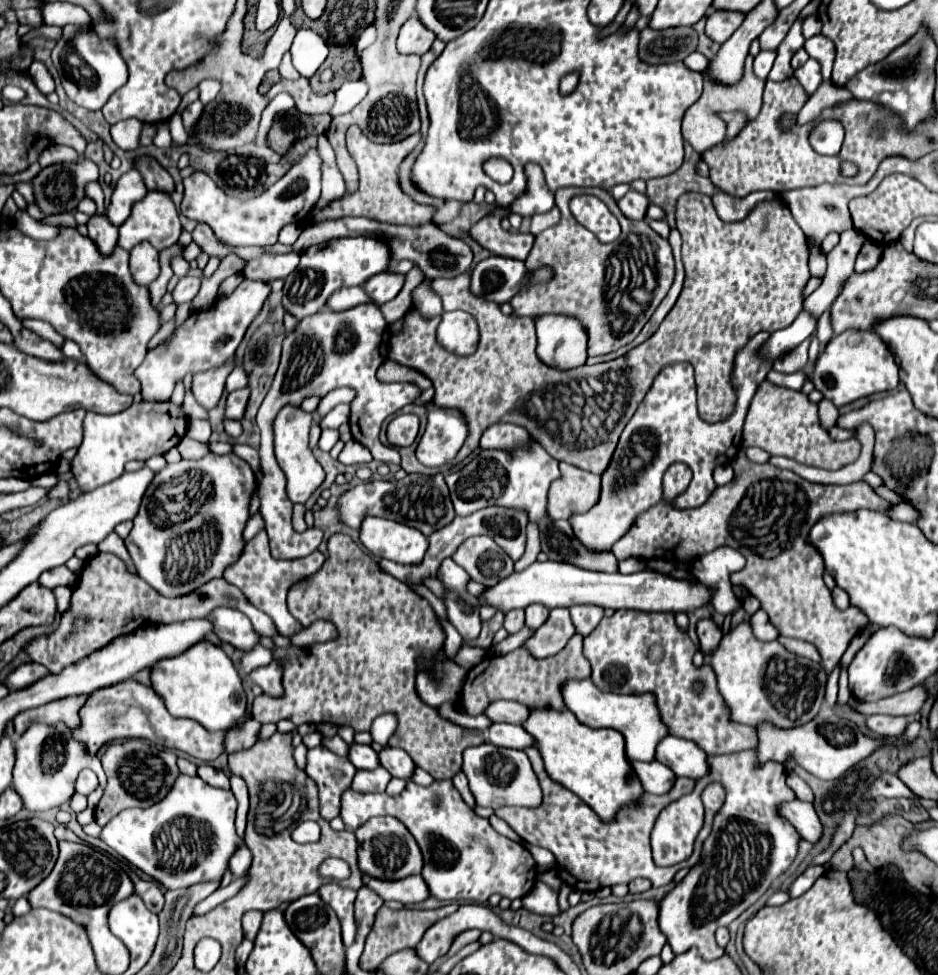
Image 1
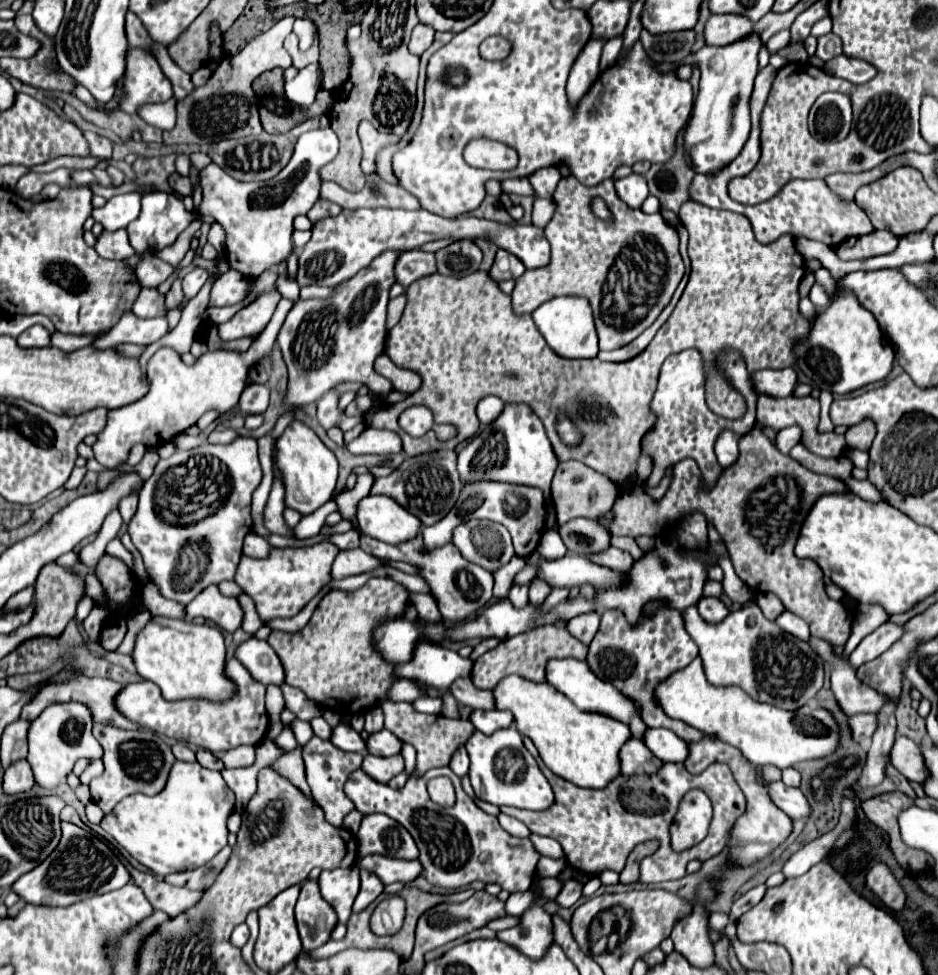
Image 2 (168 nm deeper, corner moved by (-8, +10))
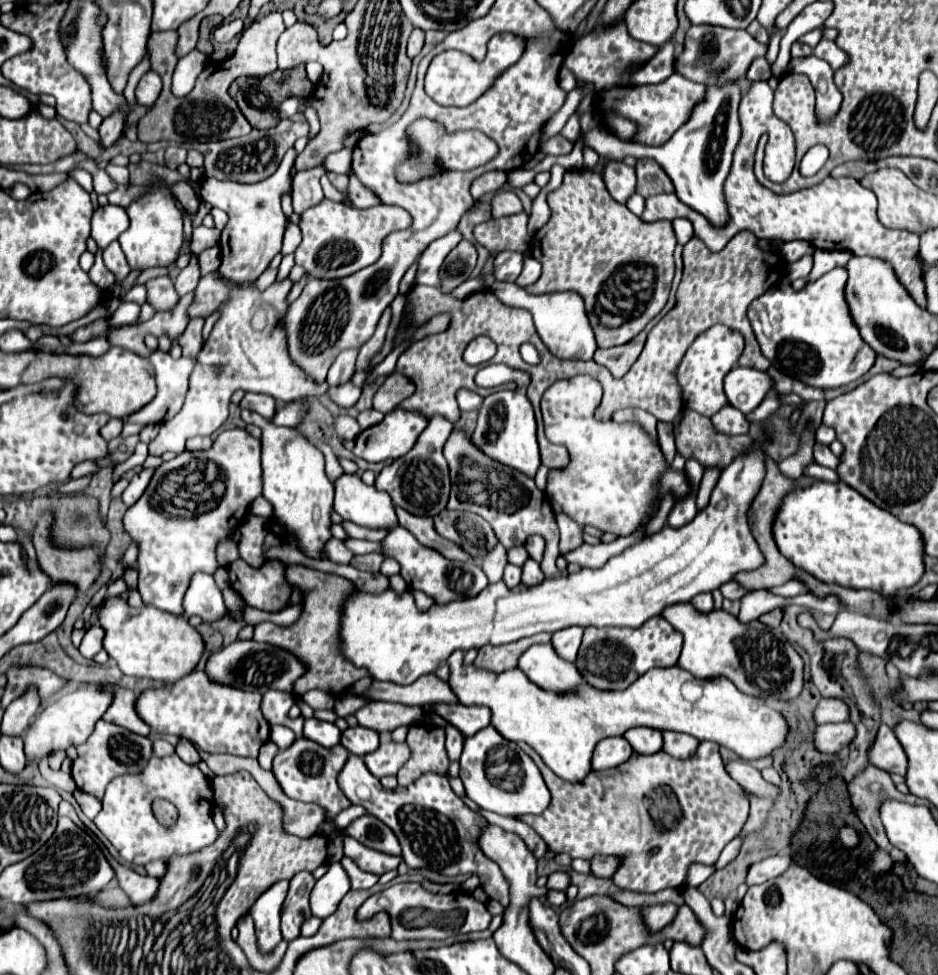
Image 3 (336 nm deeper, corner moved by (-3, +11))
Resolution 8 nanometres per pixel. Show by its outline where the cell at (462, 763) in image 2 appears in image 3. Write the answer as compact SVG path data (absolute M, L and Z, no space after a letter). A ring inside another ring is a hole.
M445 725L445 733L447 733L445 749L449 753L449 759L451 761L459 761L461 751L463 751L463 739L465 739L465 735L459 729L455 729L453 725Z

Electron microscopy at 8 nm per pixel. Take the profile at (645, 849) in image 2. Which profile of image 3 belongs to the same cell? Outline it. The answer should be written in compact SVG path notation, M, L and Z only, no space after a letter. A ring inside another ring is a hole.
M595 855L591 859L591 873L597 877L611 877L615 873L615 869L619 867L621 859L617 857L603 857L603 855Z

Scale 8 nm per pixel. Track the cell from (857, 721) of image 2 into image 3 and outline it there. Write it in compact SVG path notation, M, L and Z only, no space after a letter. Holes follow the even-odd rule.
M849 721L817 725L813 731L813 743L817 751L823 753L839 753L843 747L851 743L853 737L855 737L855 727Z

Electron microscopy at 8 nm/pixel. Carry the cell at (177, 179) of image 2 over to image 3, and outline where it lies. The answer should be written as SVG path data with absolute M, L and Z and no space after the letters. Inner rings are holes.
M175 183L171 185L171 191L173 195L179 199L179 203L183 205L183 209L189 213L189 215L197 215L197 209L199 209L199 197L197 193L193 191L193 187L189 183Z

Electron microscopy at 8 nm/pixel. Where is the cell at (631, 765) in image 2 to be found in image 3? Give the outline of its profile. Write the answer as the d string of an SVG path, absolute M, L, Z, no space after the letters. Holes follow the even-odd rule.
M611 737L611 739L601 739L595 747L595 755L591 757L591 767L593 769L611 769L619 767L631 757L633 749L629 747L625 737Z

